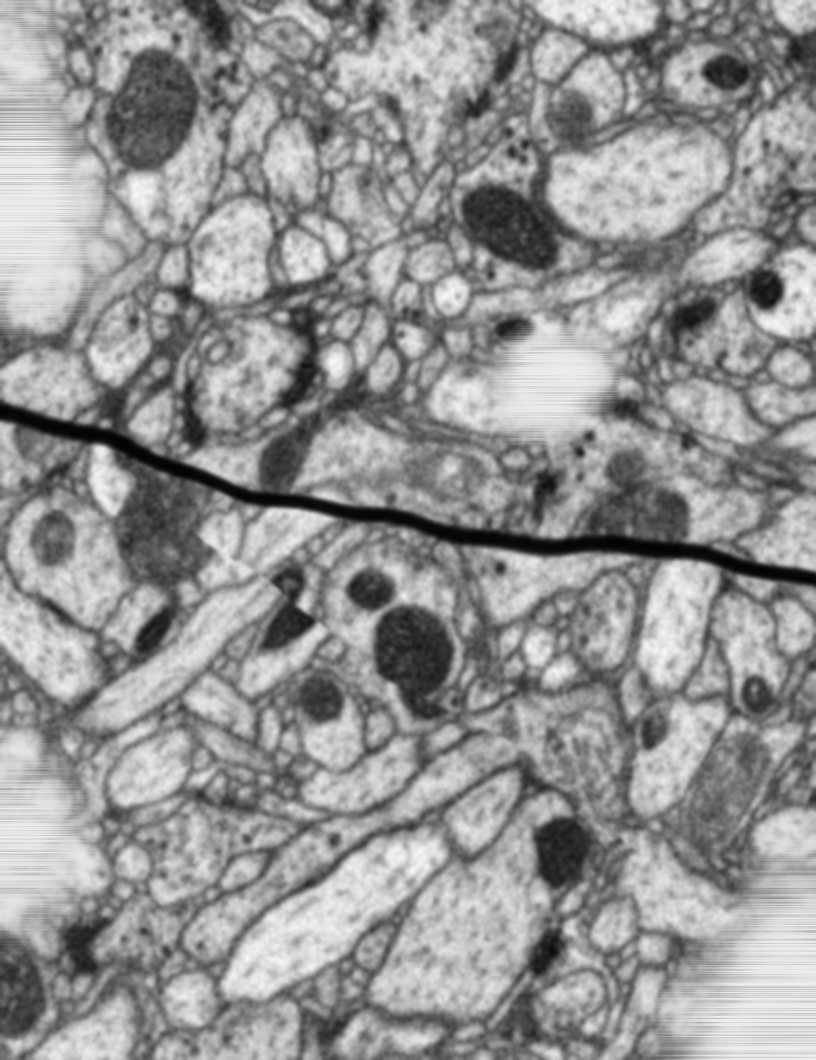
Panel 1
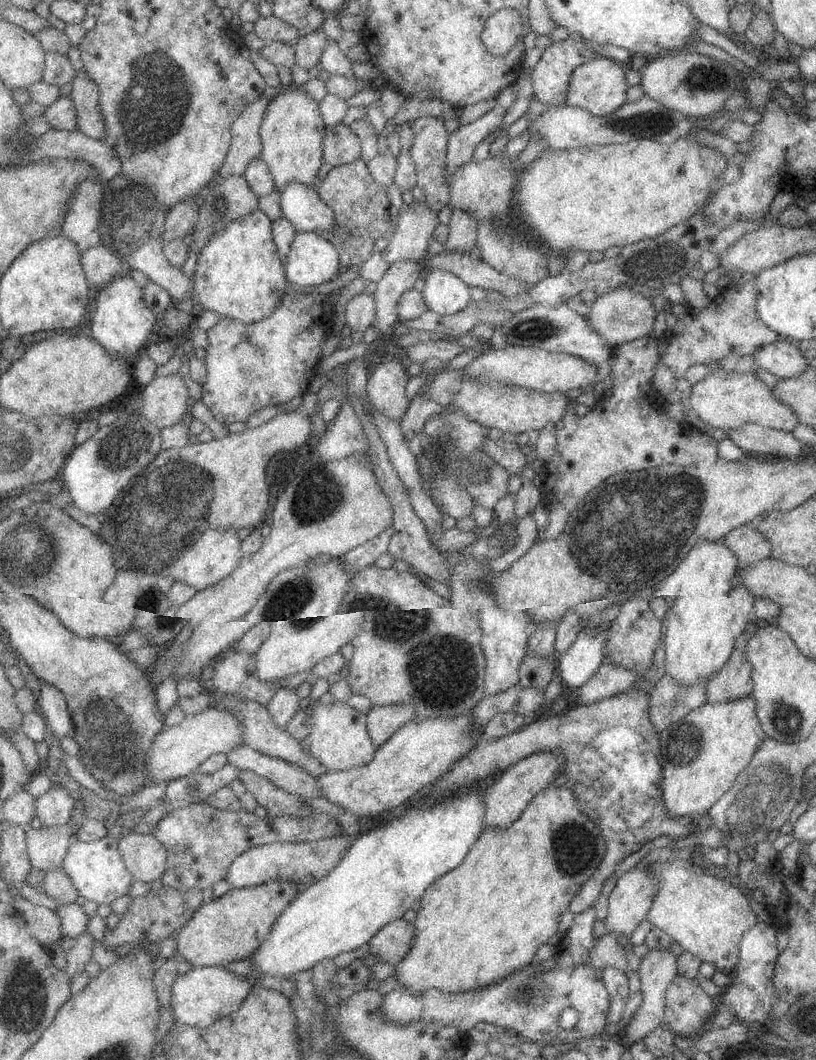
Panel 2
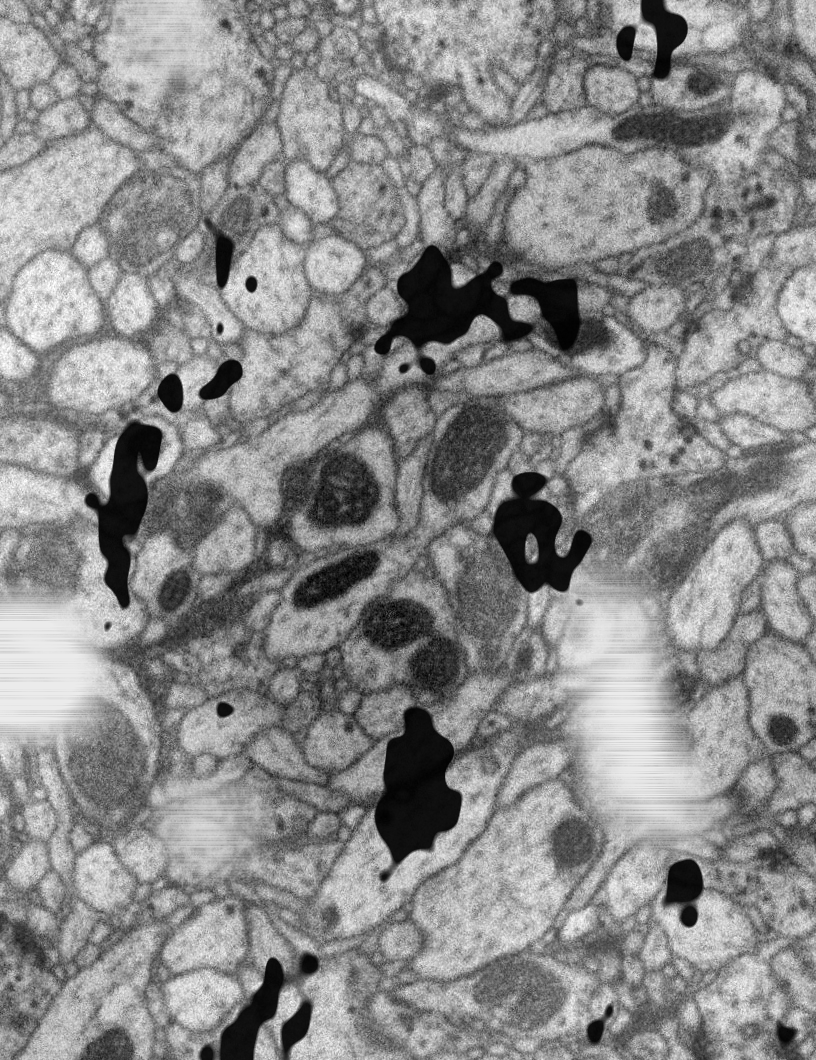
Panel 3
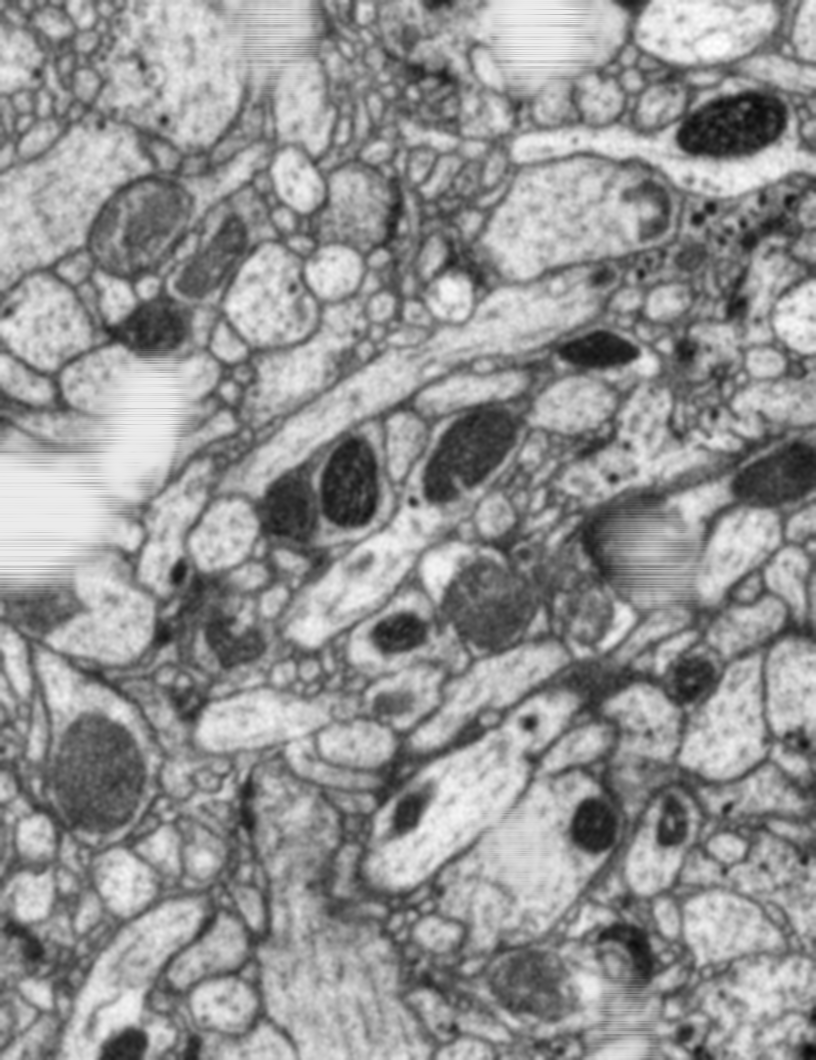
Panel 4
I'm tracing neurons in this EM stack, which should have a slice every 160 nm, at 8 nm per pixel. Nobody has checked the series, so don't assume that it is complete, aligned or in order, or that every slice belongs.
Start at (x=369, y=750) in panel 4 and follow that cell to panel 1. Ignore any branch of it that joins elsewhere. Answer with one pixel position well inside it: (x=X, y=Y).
(x=332, y=725)

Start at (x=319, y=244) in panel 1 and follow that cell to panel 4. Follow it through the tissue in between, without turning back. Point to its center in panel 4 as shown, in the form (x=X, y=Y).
(x=333, y=273)

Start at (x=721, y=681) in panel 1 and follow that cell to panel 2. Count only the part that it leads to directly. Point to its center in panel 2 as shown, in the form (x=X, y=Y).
(x=735, y=681)

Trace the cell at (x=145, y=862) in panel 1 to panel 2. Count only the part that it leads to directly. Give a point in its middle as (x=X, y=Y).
(x=147, y=856)

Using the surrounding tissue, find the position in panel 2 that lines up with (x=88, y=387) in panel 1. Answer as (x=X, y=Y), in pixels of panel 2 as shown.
(x=89, y=374)

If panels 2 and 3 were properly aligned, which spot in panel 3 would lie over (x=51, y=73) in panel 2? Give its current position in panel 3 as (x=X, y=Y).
(x=65, y=73)

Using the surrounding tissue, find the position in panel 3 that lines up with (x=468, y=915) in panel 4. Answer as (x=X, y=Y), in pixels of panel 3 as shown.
(x=460, y=920)

